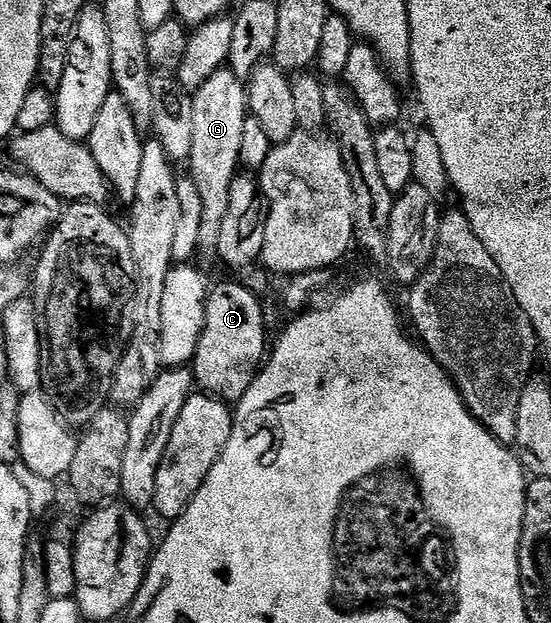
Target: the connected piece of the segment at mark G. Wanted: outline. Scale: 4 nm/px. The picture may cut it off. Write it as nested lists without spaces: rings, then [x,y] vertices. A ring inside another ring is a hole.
[[[229,68],[214,72],[202,88],[192,94],[194,104],[194,145],[190,148],[186,166],[194,184],[198,184],[198,197],[202,200],[202,232],[200,233],[200,250],[215,251],[218,238],[222,232],[222,222],[226,220],[226,208],[230,206],[230,184],[241,169],[240,153],[242,152],[242,131],[246,129],[246,120],[250,116],[248,91],[245,83]]]

